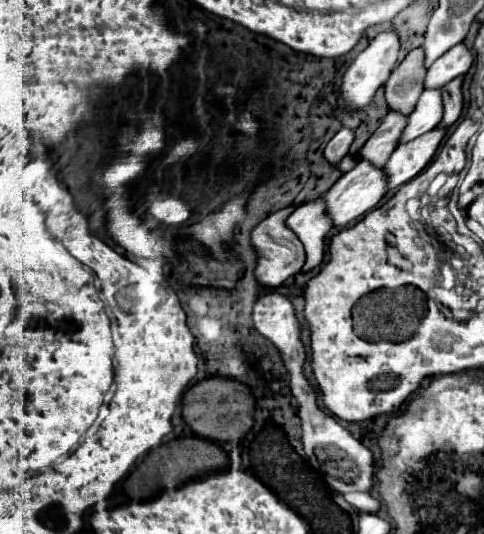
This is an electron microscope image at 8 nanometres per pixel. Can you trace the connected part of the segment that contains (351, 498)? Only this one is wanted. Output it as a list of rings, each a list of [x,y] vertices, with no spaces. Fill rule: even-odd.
[[[345,492],[343,494],[343,498],[353,506],[353,508],[357,508],[357,510],[361,510],[361,512],[369,512],[369,514],[373,514],[373,512],[377,512],[379,510],[379,500],[375,500],[371,494],[367,494],[367,492]]]

